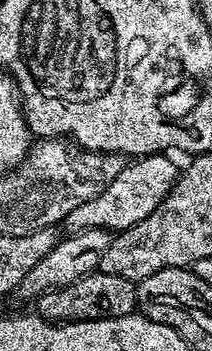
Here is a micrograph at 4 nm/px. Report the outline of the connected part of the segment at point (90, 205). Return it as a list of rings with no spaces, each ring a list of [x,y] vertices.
[[[168,153],[133,158],[124,166],[122,173],[118,173],[118,177],[114,177],[114,181],[110,181],[110,185],[106,185],[102,193],[98,193],[98,197],[78,205],[78,209],[74,209],[65,217],[63,230],[75,233],[100,227],[109,233],[119,233],[130,229],[130,225],[138,225],[138,221],[150,217],[150,213],[158,209],[160,202],[167,197],[172,186],[176,184],[178,166],[176,167],[175,161],[171,158],[173,156]]]

